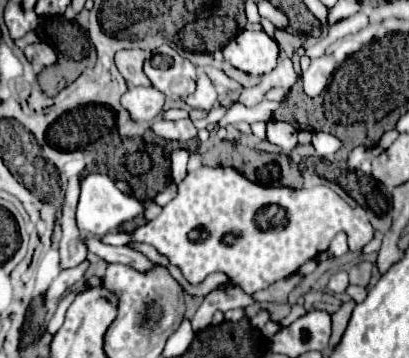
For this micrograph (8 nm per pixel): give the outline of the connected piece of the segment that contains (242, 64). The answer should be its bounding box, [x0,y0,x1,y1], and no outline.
[223,31,277,75]

